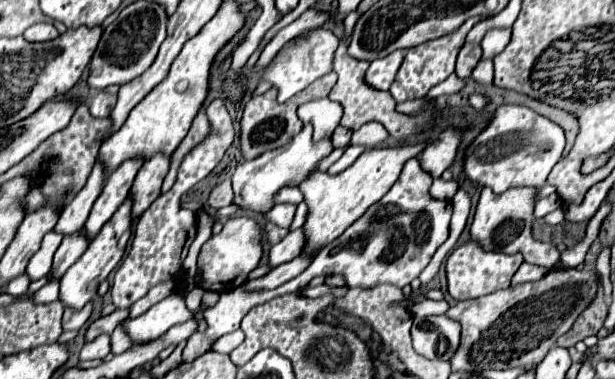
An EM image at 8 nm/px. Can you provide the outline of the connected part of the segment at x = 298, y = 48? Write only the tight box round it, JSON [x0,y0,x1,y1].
[265,29,339,103]

